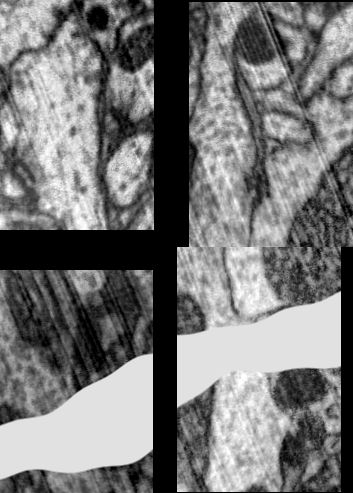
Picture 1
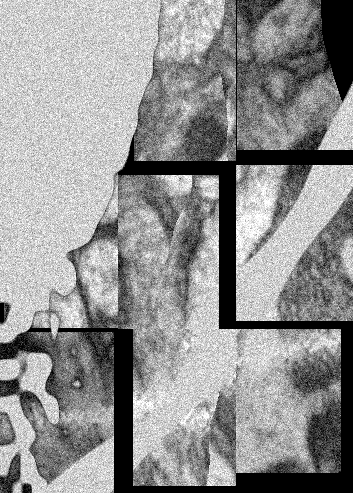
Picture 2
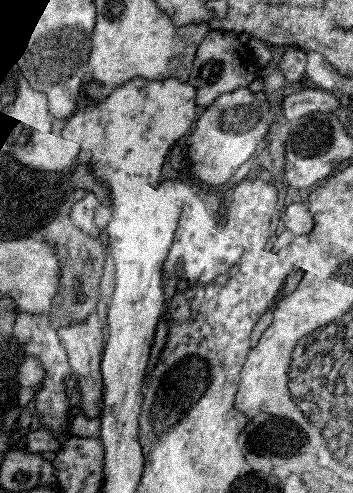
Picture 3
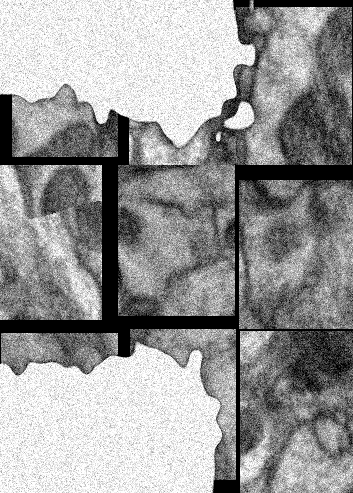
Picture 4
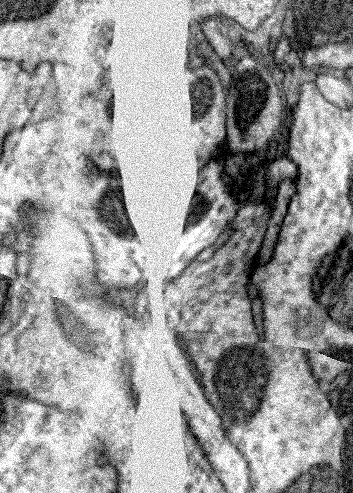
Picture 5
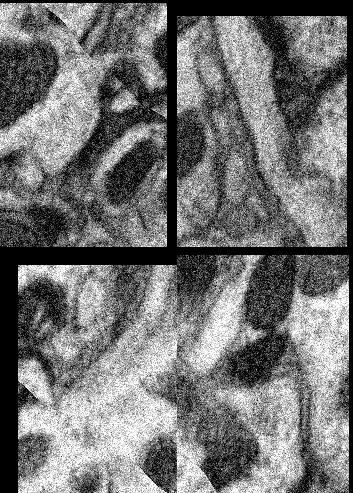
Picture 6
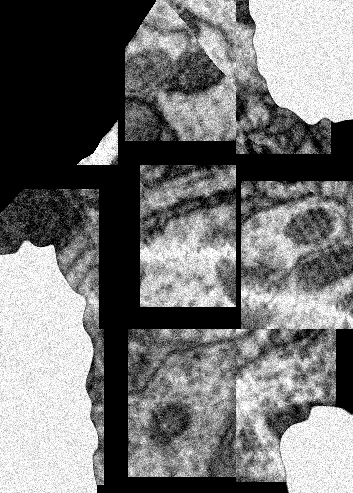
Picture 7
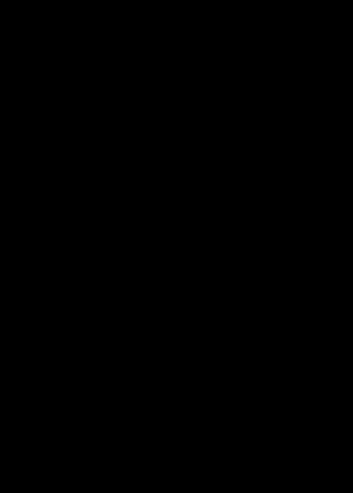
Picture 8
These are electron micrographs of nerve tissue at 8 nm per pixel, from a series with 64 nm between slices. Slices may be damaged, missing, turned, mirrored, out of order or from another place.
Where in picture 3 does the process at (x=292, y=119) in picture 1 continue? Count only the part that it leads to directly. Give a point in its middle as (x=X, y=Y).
(x=298, y=220)

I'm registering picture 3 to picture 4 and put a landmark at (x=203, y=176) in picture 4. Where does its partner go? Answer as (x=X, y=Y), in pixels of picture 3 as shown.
(x=209, y=4)

